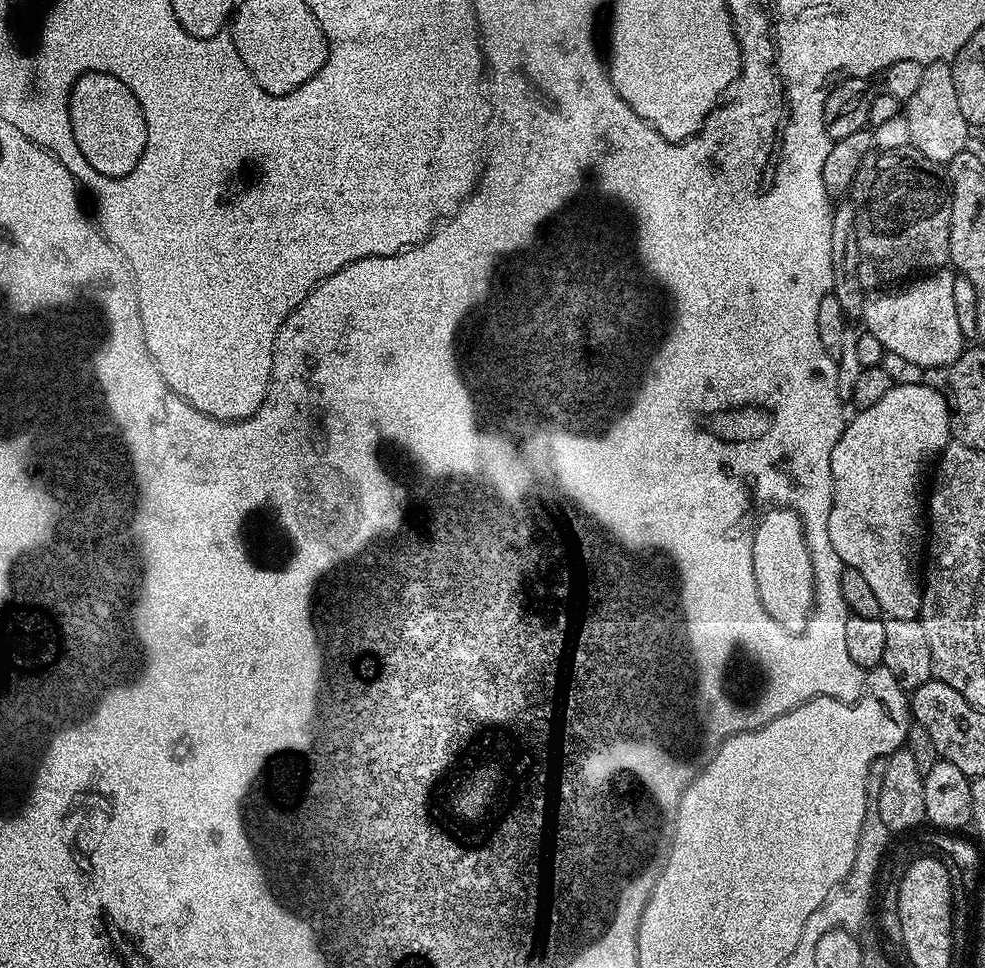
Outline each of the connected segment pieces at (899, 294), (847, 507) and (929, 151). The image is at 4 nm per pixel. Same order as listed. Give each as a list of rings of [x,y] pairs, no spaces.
[[[932,270],[900,286],[905,286],[905,288],[900,288],[897,292],[888,292],[892,290],[869,291],[864,297],[863,327],[878,338],[885,353],[898,354],[898,358],[906,358],[906,362],[914,362],[918,367],[925,370],[946,366],[957,360],[966,347],[966,338],[958,327],[958,317],[954,311],[955,281],[956,276],[951,271]]]
[[[896,382],[886,394],[882,394],[879,402],[874,406],[861,408],[855,413],[857,416],[847,421],[844,425],[844,433],[838,438],[834,450],[830,454],[830,474],[832,475],[832,505],[830,506],[830,522],[828,523],[828,540],[834,546],[838,558],[844,563],[845,568],[858,570],[865,578],[866,583],[874,592],[878,600],[878,606],[885,617],[894,620],[915,620],[920,615],[920,607],[926,598],[922,591],[922,561],[926,556],[926,484],[924,488],[924,475],[928,472],[928,463],[935,461],[940,453],[950,443],[950,413],[948,401],[937,388],[931,388],[923,382],[909,384]]]
[[[948,62],[925,64],[918,90],[903,105],[902,114],[910,122],[910,145],[933,165],[951,165],[955,156],[965,151],[969,143],[966,118],[958,110],[958,94],[954,91],[954,74]]]

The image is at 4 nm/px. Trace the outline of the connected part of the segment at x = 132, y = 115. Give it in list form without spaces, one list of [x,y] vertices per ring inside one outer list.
[[[108,74],[104,76],[81,76],[78,82],[72,82],[70,88],[74,88],[68,96],[65,116],[68,116],[68,127],[77,140],[77,147],[81,148],[82,155],[89,162],[94,170],[101,173],[102,178],[113,181],[122,176],[126,176],[136,165],[136,157],[140,155],[142,144],[144,144],[144,128],[142,128],[142,118],[138,112],[138,106],[132,98],[132,92],[122,86],[118,78],[113,78]]]

